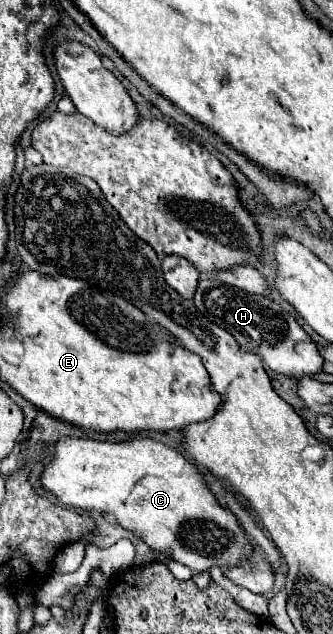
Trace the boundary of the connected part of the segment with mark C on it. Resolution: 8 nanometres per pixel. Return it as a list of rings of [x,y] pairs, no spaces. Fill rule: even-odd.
[[[60,437],[60,441],[54,445],[50,461],[44,465],[40,485],[58,497],[58,501],[66,507],[102,513],[106,519],[142,539],[150,549],[170,555],[174,561],[190,567],[194,573],[208,571],[212,565],[228,567],[232,563],[240,563],[252,551],[250,541],[242,533],[236,517],[228,509],[220,507],[216,497],[204,485],[198,469],[182,453],[148,437],[128,441]]]

